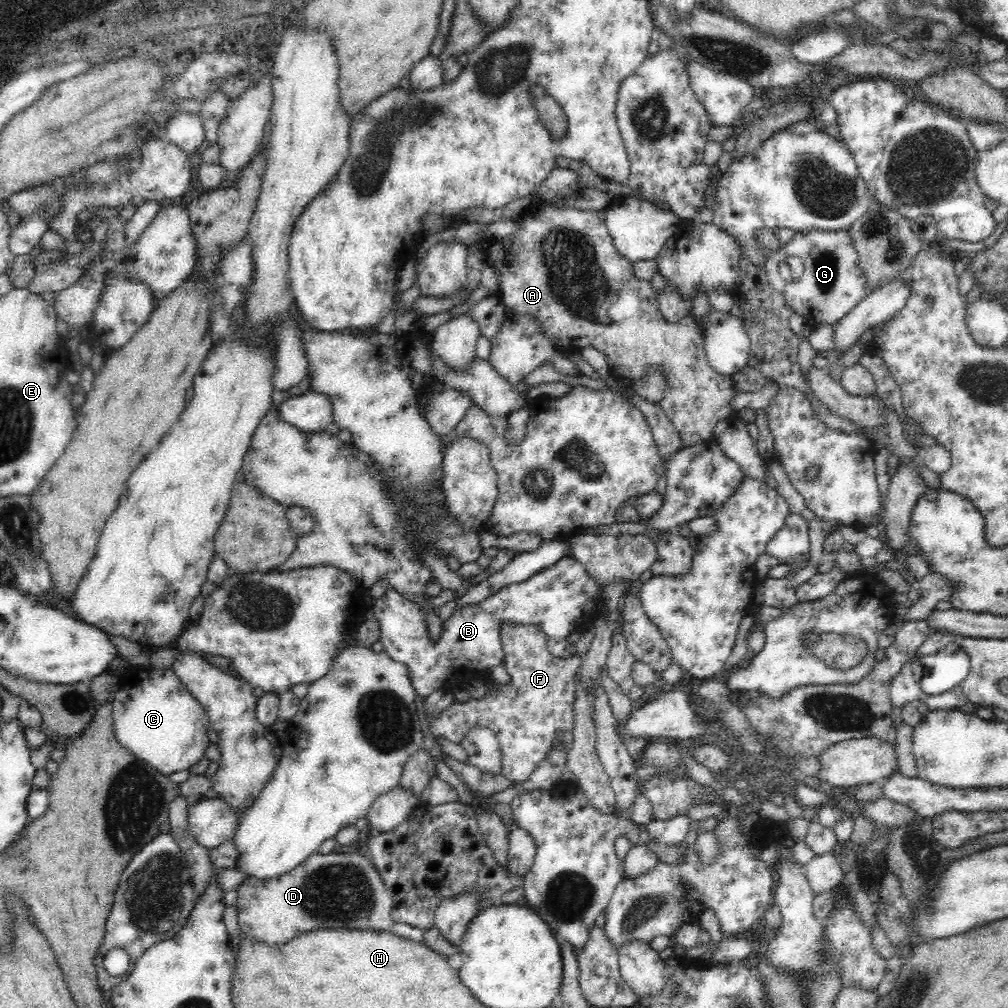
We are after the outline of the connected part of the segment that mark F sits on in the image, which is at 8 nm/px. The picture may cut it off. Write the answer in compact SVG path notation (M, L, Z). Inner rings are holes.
M506 620L500 624L498 634L505 655L503 664L512 677L512 684L498 685L499 691L488 691L481 700L471 698L466 703L455 702L436 717L428 715L428 709L424 706L424 720L435 737L459 744L472 728L489 728L500 747L501 776L518 785L528 781L558 738L570 748L574 685L580 663L577 659L567 661L553 656L544 633L532 624Z

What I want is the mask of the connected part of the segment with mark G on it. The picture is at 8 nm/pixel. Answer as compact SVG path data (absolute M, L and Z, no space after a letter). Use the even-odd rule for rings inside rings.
M812 231L808 234L797 233L792 241L781 246L777 252L768 252L764 269L769 283L785 299L787 307L800 314L804 322L812 328L818 324L833 325L838 322L872 291L866 285L866 277L862 275L856 258L858 255L849 232ZM789 256L798 256L804 266L797 281L787 282L778 272L778 264Z

